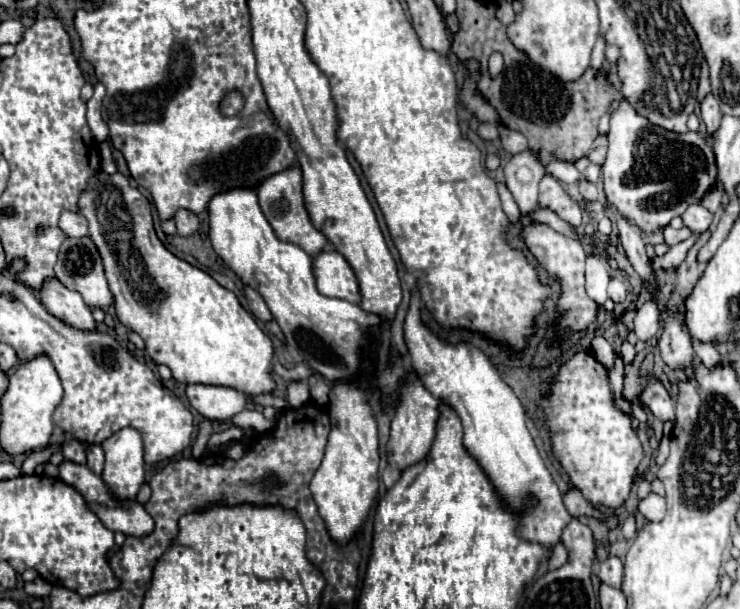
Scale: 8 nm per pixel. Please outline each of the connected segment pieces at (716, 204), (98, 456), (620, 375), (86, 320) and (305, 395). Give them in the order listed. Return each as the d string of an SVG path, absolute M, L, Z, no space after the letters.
M712 186L706 194L704 194L704 198L700 200L700 204L704 206L704 208L708 208L710 212L716 212L716 210L720 210L720 206L722 206L722 190L720 190L720 186Z
M90 444L90 446L86 446L86 456L88 456L86 466L92 472L102 474L102 468L104 468L104 450L98 444Z
M614 352L615 364L613 370L608 372L608 380L610 389L614 399L622 397L623 380L624 380L624 364L620 354Z
M48 278L42 284L42 290L38 292L42 304L48 308L50 314L64 320L70 326L76 326L80 330L94 330L96 322L92 318L90 306L84 304L82 296L78 292L72 292L60 284L56 278Z
M292 382L288 386L288 404L292 409L306 404L310 400L310 392L306 382Z

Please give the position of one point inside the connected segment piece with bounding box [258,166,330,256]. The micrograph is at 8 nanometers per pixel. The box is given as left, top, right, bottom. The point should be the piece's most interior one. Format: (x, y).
(281, 200)

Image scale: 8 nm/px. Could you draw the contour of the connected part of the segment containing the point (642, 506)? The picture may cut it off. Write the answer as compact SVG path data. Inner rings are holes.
M650 494L648 498L644 498L638 504L638 510L650 520L650 522L658 522L666 516L666 500L658 494Z

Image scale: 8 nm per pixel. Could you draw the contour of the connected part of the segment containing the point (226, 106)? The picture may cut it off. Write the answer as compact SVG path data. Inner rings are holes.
M230 92L230 94L226 96L224 104L222 104L222 112L224 112L224 114L228 114L228 116L232 116L232 114L240 112L240 110L242 110L242 106L244 106L242 96L240 96L238 92Z

